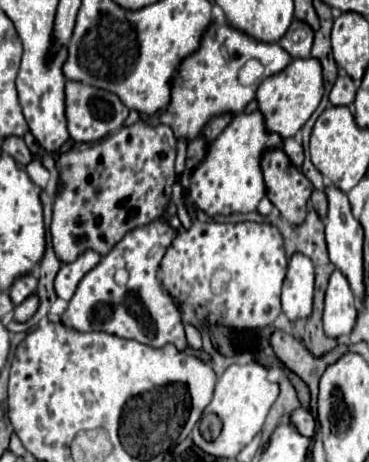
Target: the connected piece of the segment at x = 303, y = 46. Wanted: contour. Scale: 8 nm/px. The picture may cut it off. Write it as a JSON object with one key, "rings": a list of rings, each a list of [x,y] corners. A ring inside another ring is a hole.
{"rings":[[[294,19],[292,25],[290,25],[290,31],[288,31],[278,43],[280,43],[294,59],[296,59],[296,57],[306,59],[306,57],[310,57],[312,41],[314,41],[314,31],[312,31],[312,27],[310,27],[308,23],[304,23],[304,21]],[[294,29],[304,29],[304,31],[306,31],[306,39],[302,39],[302,41],[292,41],[292,31],[294,31]]]}

